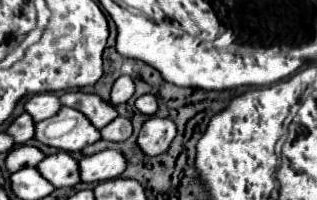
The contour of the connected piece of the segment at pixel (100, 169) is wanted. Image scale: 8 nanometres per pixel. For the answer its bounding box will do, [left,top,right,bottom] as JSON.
[78,150,126,182]

